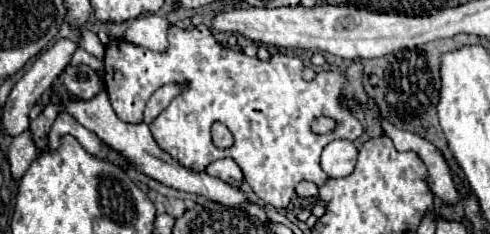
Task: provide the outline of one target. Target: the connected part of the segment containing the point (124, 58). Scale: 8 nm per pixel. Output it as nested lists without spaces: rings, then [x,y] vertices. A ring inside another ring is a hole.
[[[205,24],[189,30],[173,26],[169,30],[169,48],[163,54],[115,36],[109,38],[111,42],[105,46],[103,60],[103,82],[117,116],[123,122],[142,123],[143,106],[153,90],[187,80],[189,88],[149,124],[159,148],[193,172],[203,172],[217,158],[233,158],[241,166],[251,190],[265,204],[275,208],[285,208],[289,204],[293,188],[301,180],[315,182],[317,186],[327,182],[327,174],[319,166],[319,156],[331,140],[357,140],[363,132],[363,126],[353,112],[341,106],[347,78],[339,70],[319,72],[315,80],[305,82],[302,77],[305,66],[300,58],[275,54],[269,62],[253,60],[243,52],[221,46]],[[317,116],[331,116],[339,126],[331,134],[313,134],[311,122]],[[215,120],[231,130],[235,138],[231,148],[221,150],[213,144],[211,124]]]

